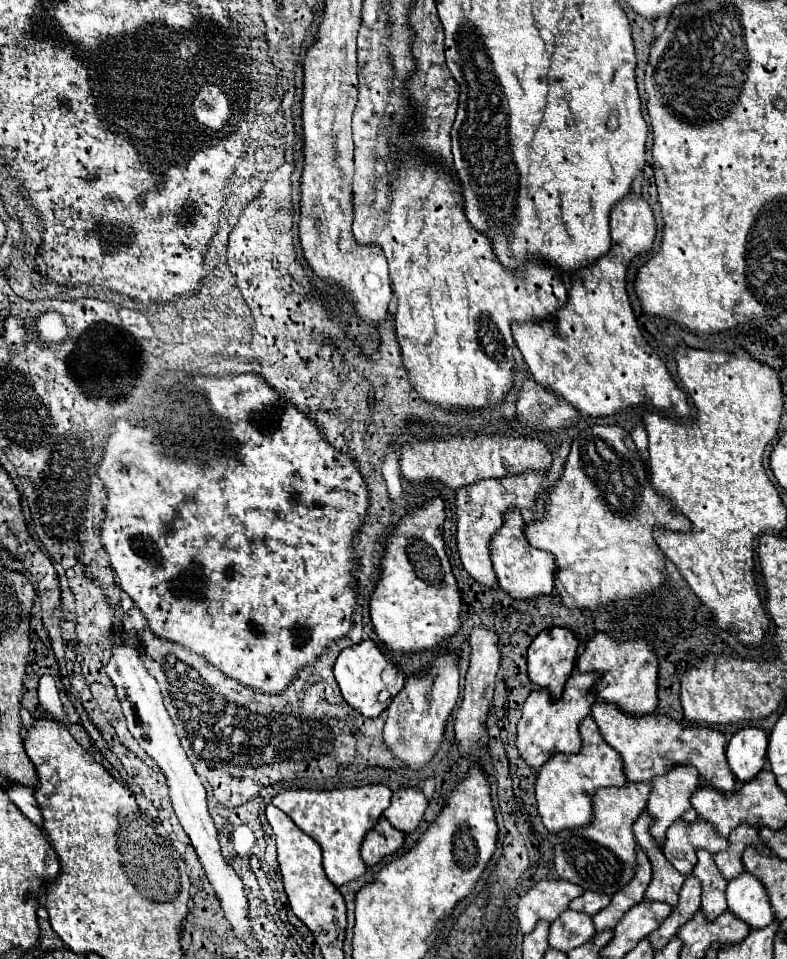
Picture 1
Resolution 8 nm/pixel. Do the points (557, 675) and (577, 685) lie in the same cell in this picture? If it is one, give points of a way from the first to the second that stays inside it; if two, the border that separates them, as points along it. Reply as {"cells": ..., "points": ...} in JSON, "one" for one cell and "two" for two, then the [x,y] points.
{"cells":"two","points":[[536,688],[547,688],[551,692],[551,697],[558,700],[558,698],[562,697],[563,687],[573,674]]}

